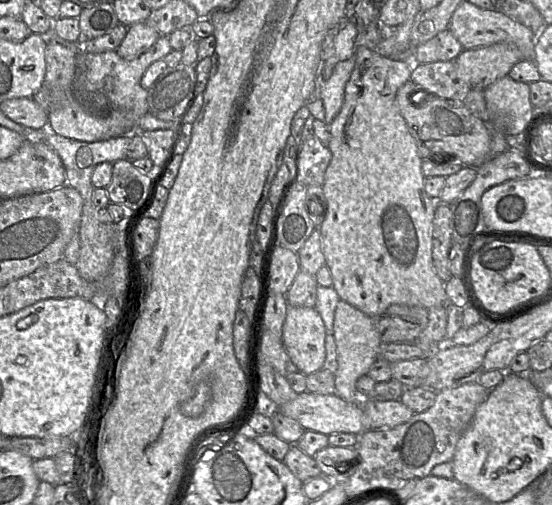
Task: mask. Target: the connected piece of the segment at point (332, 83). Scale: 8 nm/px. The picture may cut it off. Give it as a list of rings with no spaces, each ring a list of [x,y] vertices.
[[[354,57],[345,61],[338,61],[331,77],[321,83],[320,98],[325,109],[324,122],[328,125],[332,123],[342,108],[345,86],[351,77],[354,66]]]

